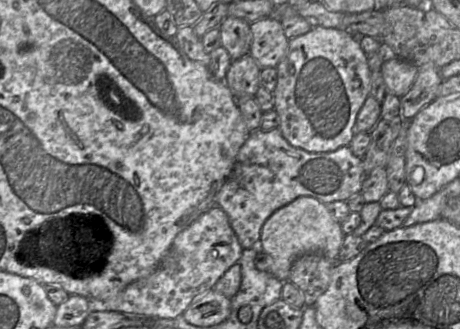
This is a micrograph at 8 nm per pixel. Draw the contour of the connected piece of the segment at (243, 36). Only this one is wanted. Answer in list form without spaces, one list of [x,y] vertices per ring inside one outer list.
[[[227,16],[219,25],[219,30],[221,46],[226,49],[232,61],[249,53],[252,40],[250,23]]]

